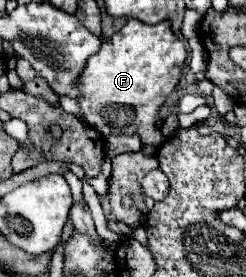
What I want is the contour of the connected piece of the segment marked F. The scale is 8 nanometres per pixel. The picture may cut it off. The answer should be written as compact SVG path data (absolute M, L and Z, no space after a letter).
M130 18L120 32L102 40L100 52L90 56L86 68L78 74L74 86L80 90L76 98L80 118L104 138L110 134L136 134L144 144L162 144L164 138L154 128L156 114L178 84L184 60L184 42L170 30L170 22L146 26Z

